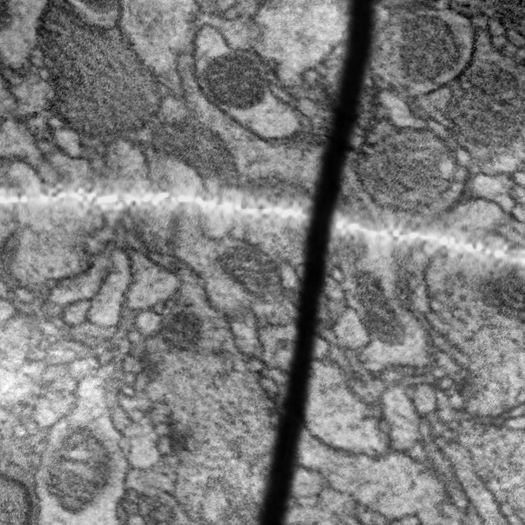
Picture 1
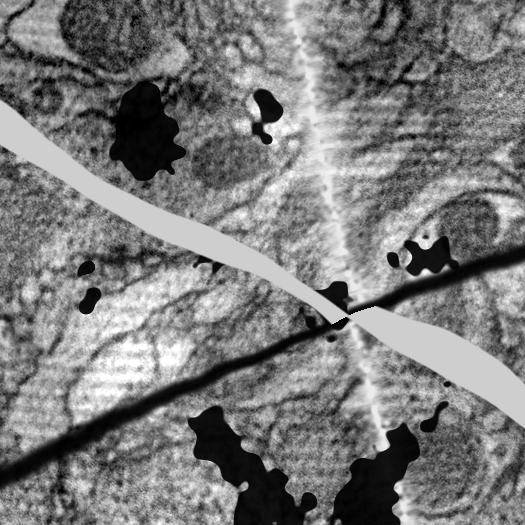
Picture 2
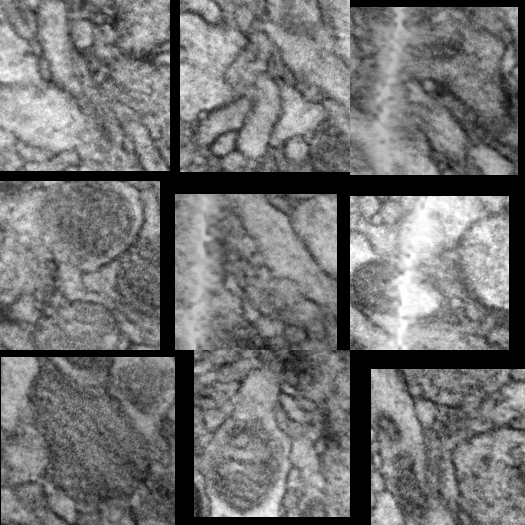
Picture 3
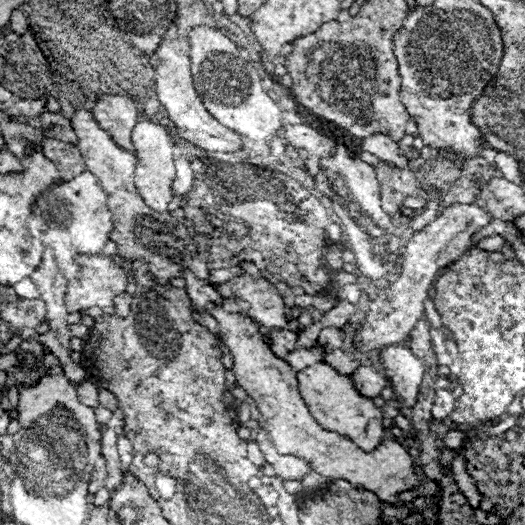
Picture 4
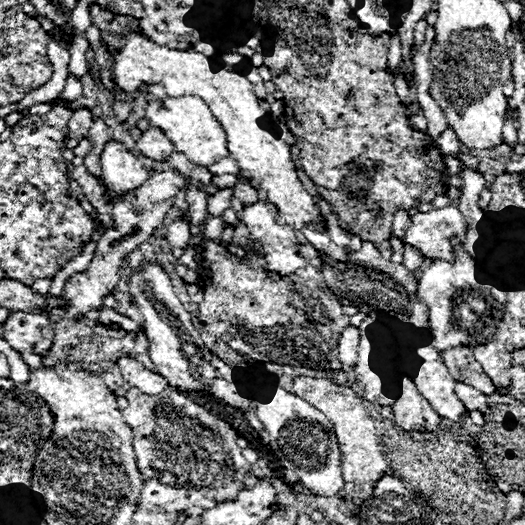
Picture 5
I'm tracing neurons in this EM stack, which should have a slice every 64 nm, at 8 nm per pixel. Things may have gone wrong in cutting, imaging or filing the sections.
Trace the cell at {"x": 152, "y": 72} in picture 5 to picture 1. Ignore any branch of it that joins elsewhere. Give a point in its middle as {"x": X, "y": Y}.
{"x": 397, "y": 487}

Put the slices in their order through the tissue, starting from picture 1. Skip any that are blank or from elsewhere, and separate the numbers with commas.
1, 3, 2, 4, 5

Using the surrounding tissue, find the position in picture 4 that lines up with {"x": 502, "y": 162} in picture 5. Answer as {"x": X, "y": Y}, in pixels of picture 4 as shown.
{"x": 20, "y": 356}

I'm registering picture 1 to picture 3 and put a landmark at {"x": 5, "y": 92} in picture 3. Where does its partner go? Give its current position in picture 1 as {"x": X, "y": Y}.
{"x": 342, "y": 456}

